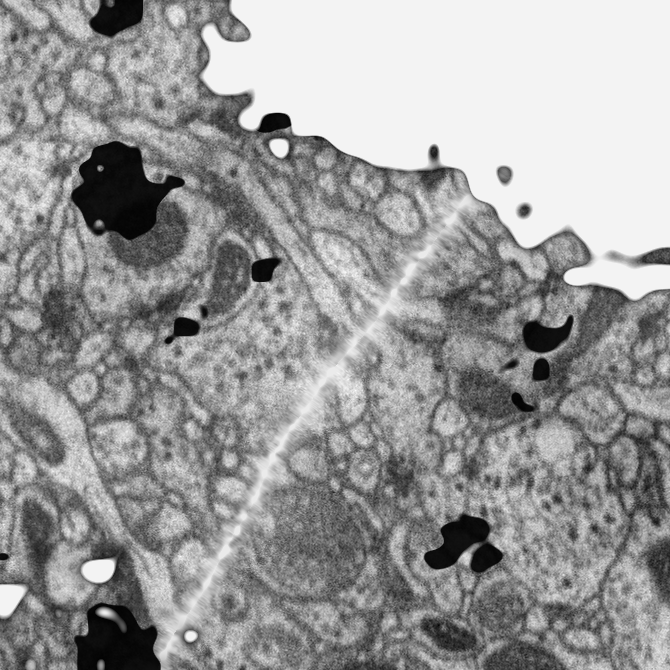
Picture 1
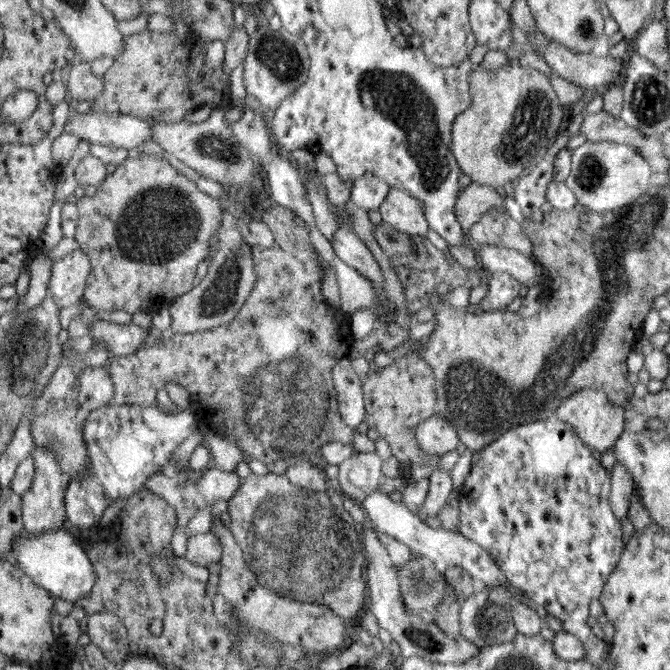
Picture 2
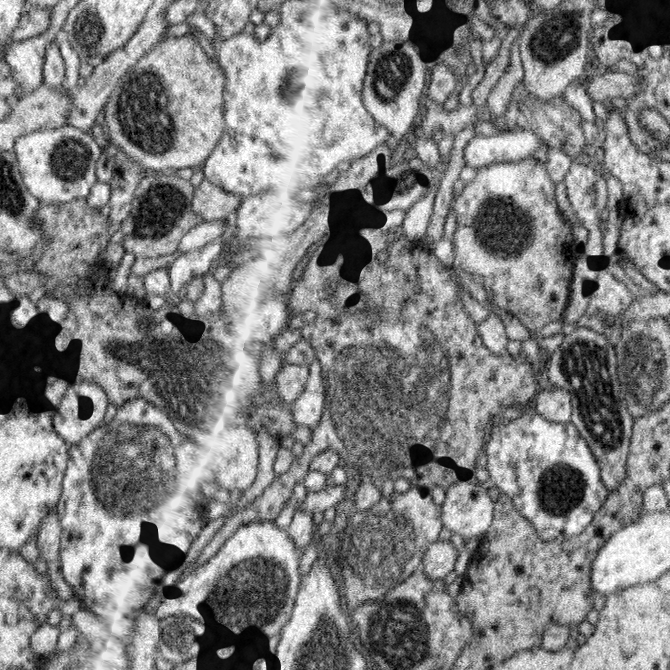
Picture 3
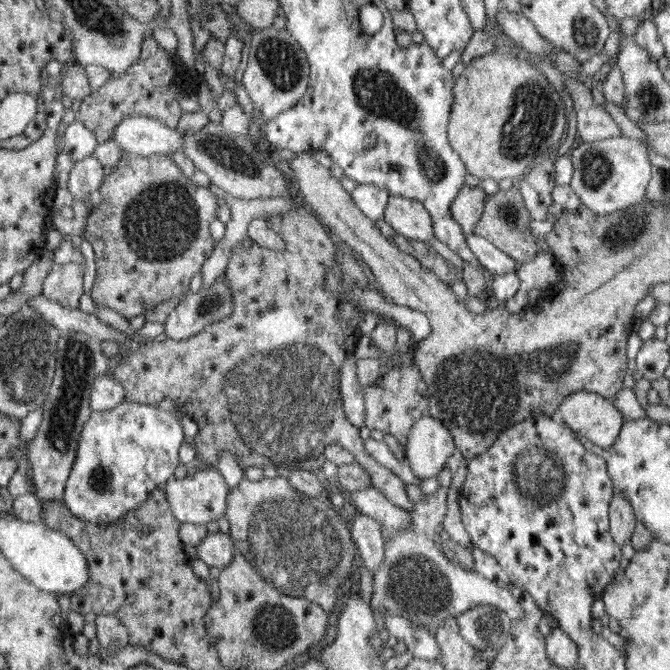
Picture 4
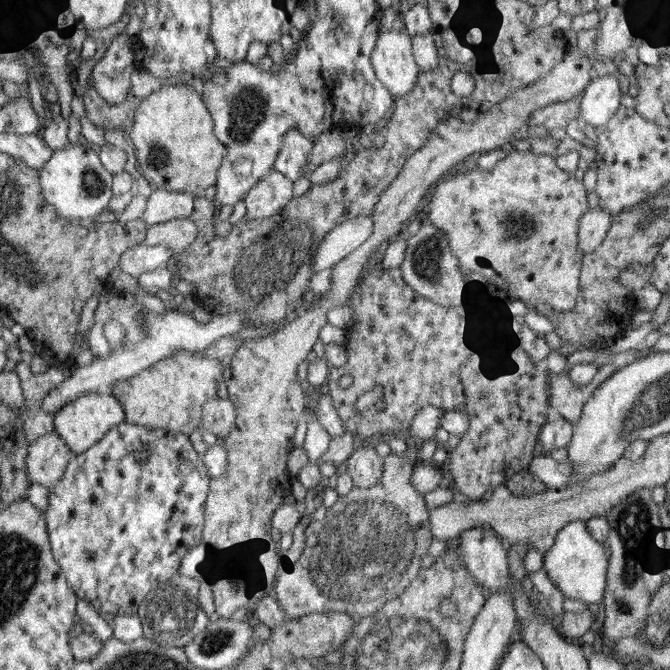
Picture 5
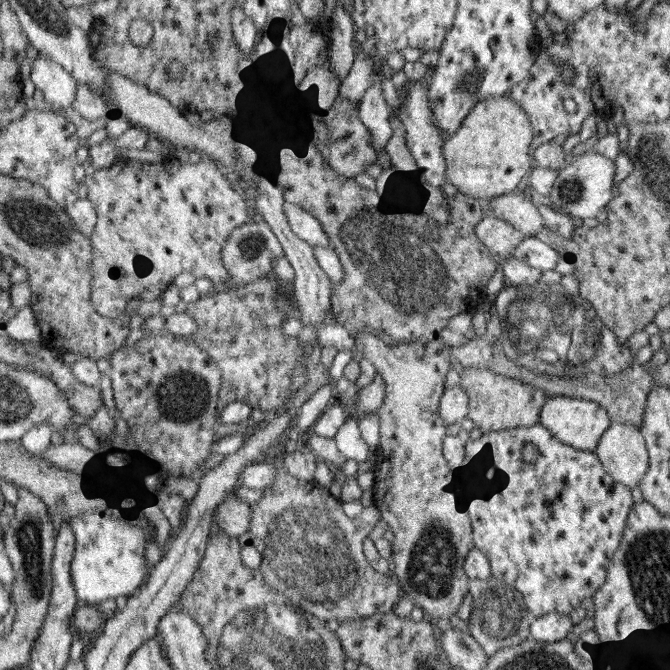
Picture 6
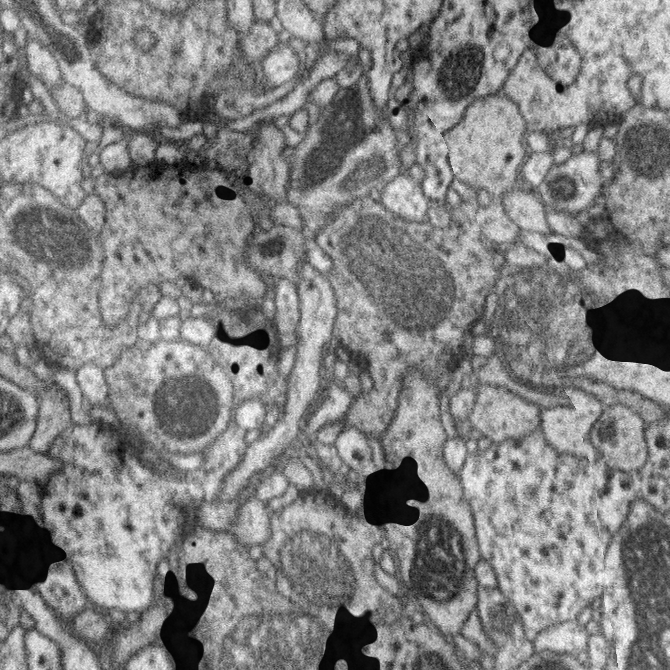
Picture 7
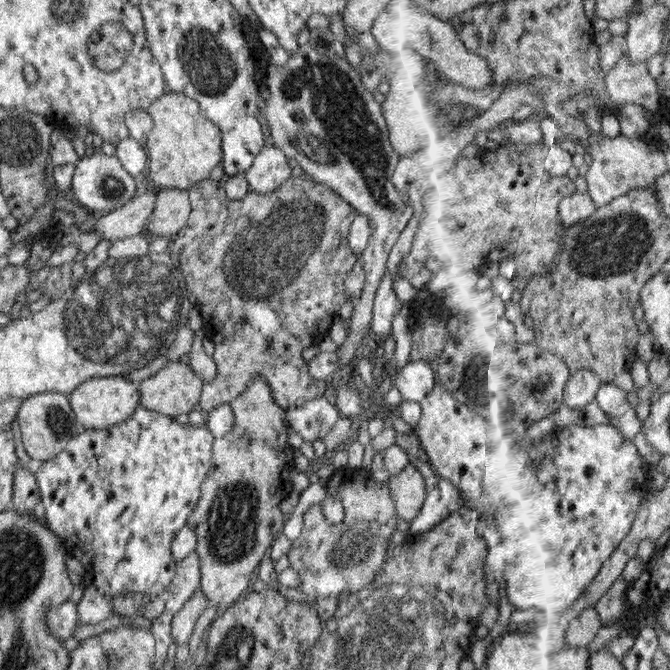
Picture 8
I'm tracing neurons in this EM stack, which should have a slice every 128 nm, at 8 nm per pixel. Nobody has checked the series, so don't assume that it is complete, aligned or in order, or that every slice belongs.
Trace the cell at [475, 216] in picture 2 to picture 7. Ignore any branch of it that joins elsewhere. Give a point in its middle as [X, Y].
[526, 209]

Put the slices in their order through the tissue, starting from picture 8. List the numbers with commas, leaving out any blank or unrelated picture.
8, 7, 6, 5, 1, 2, 4, 3

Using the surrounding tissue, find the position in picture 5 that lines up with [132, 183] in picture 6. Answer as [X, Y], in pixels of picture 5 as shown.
[537, 183]

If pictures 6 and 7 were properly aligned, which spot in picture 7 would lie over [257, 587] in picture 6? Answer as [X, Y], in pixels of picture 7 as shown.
[261, 597]

